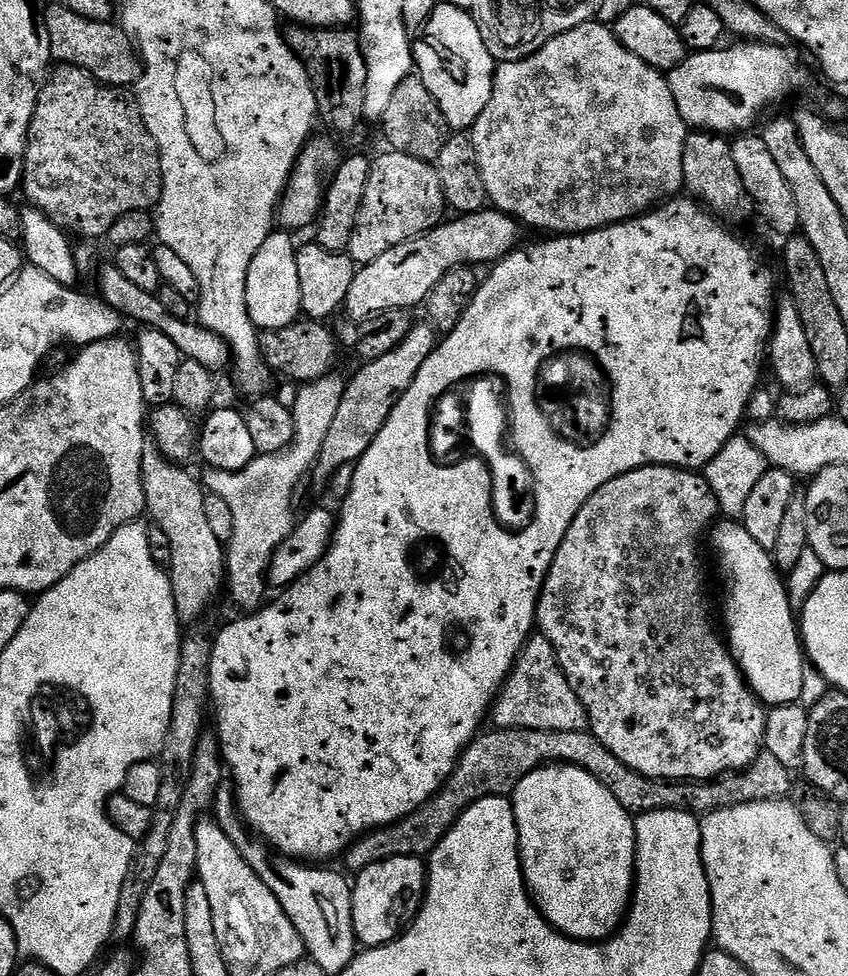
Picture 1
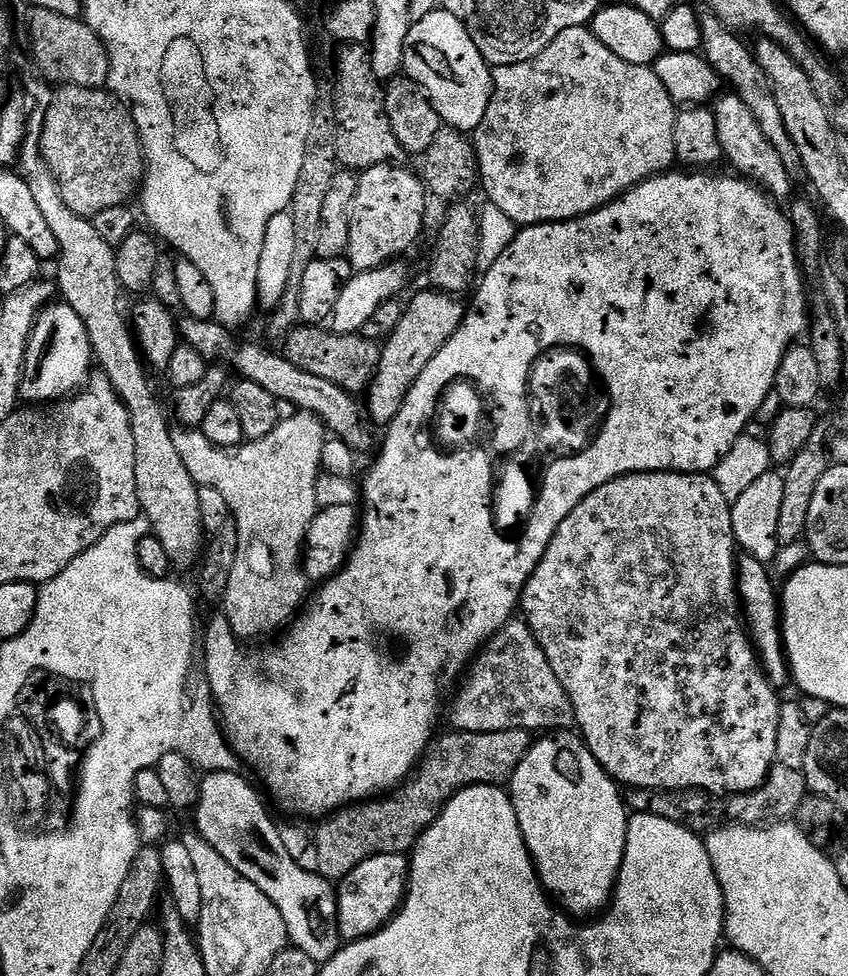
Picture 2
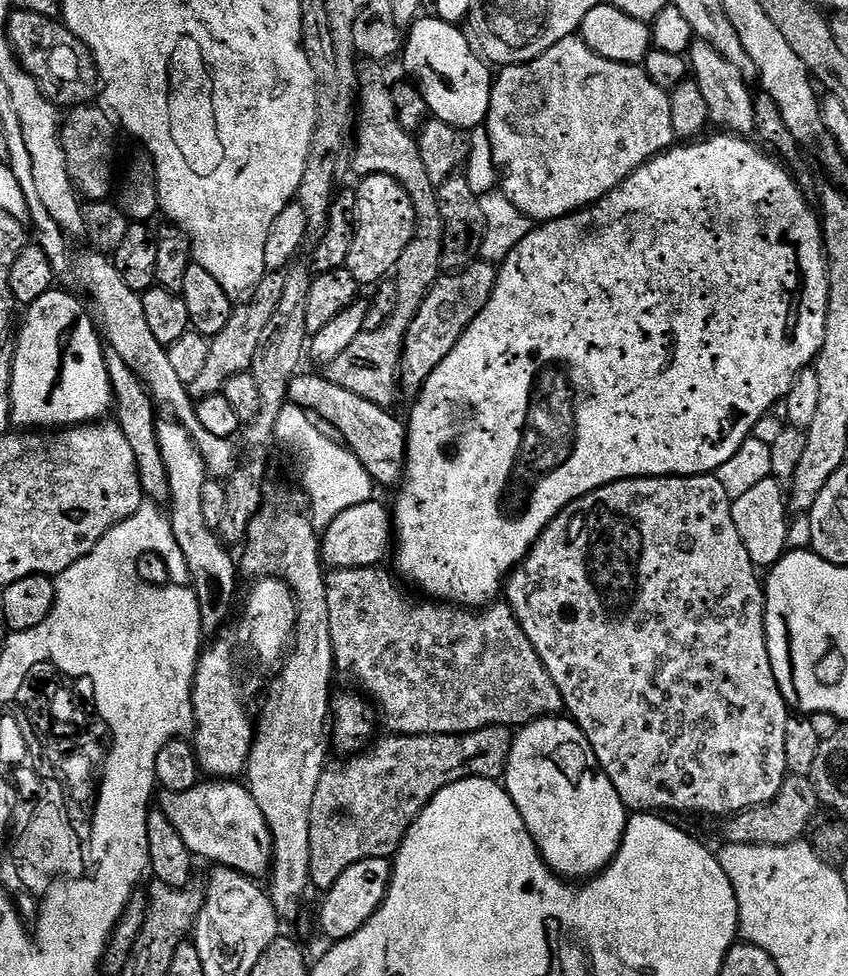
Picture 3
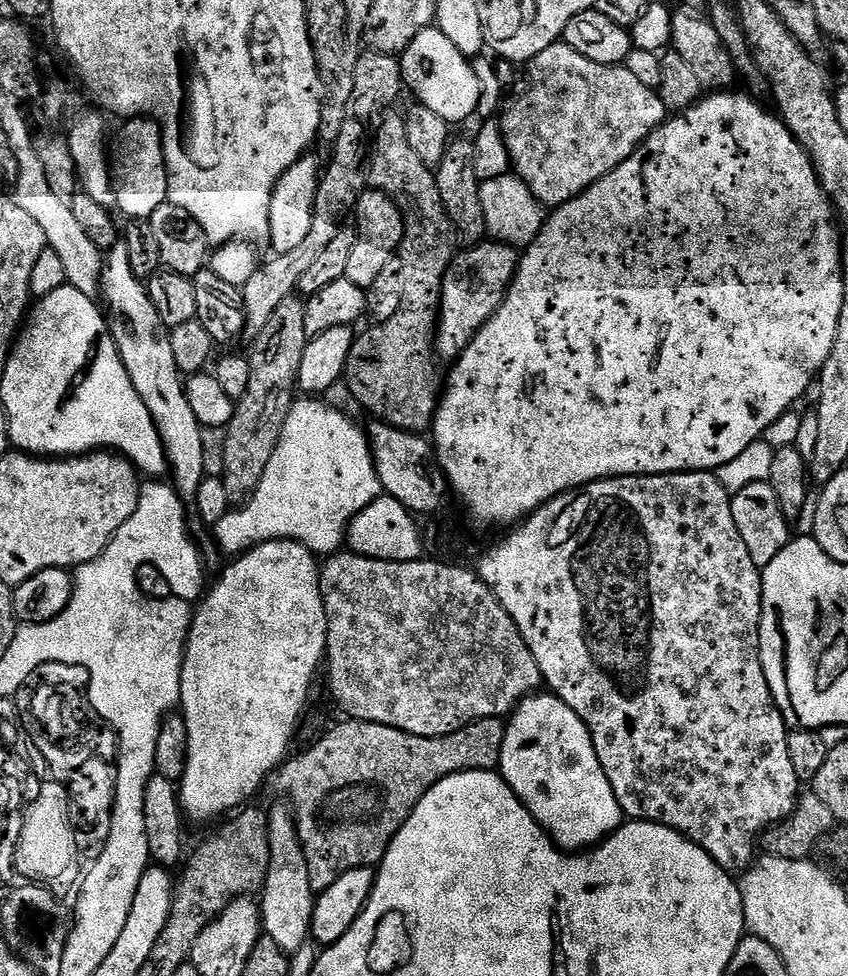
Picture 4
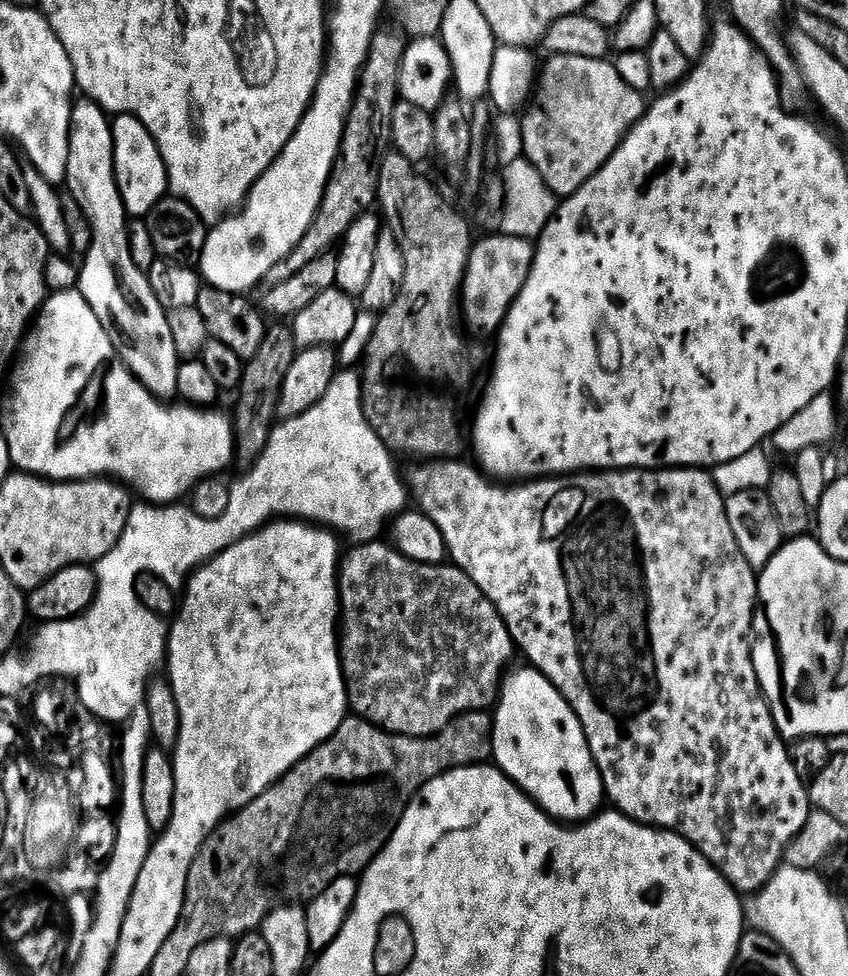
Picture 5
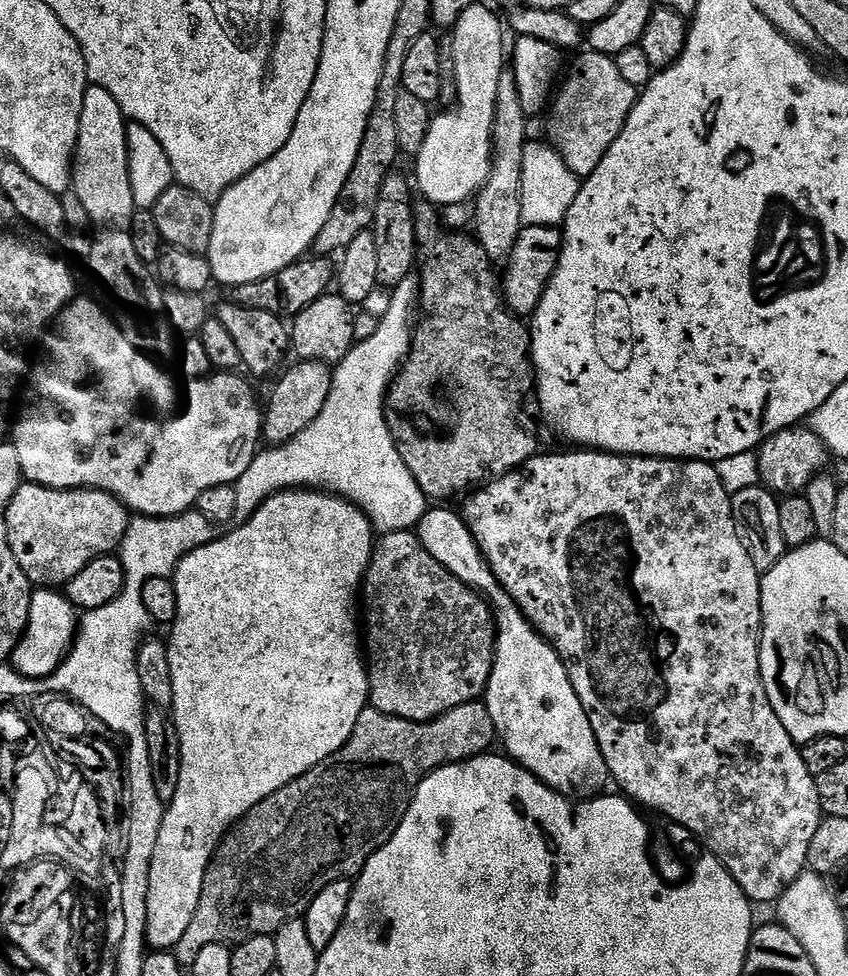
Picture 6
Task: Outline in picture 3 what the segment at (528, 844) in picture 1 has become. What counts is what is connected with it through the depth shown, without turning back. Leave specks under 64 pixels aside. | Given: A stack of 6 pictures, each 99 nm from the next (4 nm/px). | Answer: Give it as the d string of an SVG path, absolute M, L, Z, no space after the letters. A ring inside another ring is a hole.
M545 716L519 729L512 742L508 769L503 774L502 783L508 789L514 806L518 806L518 814L522 814L526 830L530 830L530 838L534 838L542 858L556 875L569 882L583 882L612 863L620 843L624 841L630 813L622 798L618 798L618 790L612 788L610 778L606 778L586 734L582 734L575 720Z

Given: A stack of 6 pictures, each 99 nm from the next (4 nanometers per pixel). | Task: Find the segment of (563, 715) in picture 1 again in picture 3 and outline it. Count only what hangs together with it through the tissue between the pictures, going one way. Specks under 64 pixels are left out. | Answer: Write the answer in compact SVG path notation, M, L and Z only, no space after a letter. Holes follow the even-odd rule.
M331 569L326 576L326 606L336 672L352 672L360 683L359 691L371 701L375 711L380 711L380 720L389 733L461 736L490 726L519 730L535 720L560 716L565 711L564 699L558 686L554 686L554 678L550 678L550 670L538 658L538 650L526 638L507 603L493 602L479 610L465 610L428 598L415 604L404 593L405 585L386 569Z

